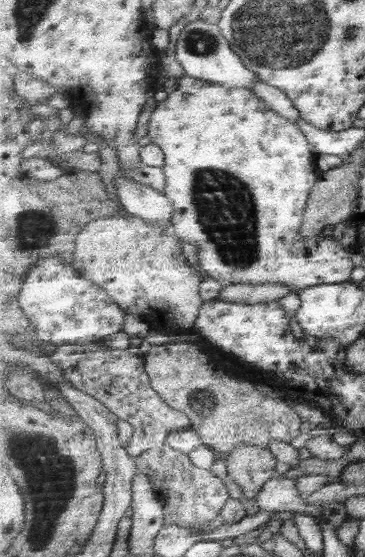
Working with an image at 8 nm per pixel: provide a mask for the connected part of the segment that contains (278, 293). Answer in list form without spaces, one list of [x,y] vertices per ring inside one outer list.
[[[225,284],[218,299],[235,303],[264,304],[282,300],[293,291],[286,284]]]

